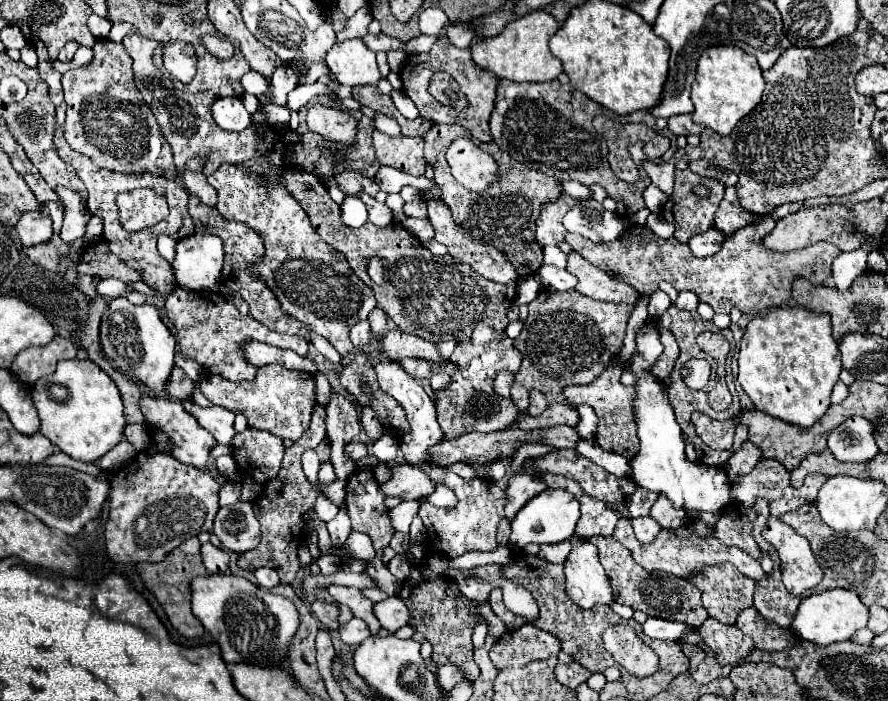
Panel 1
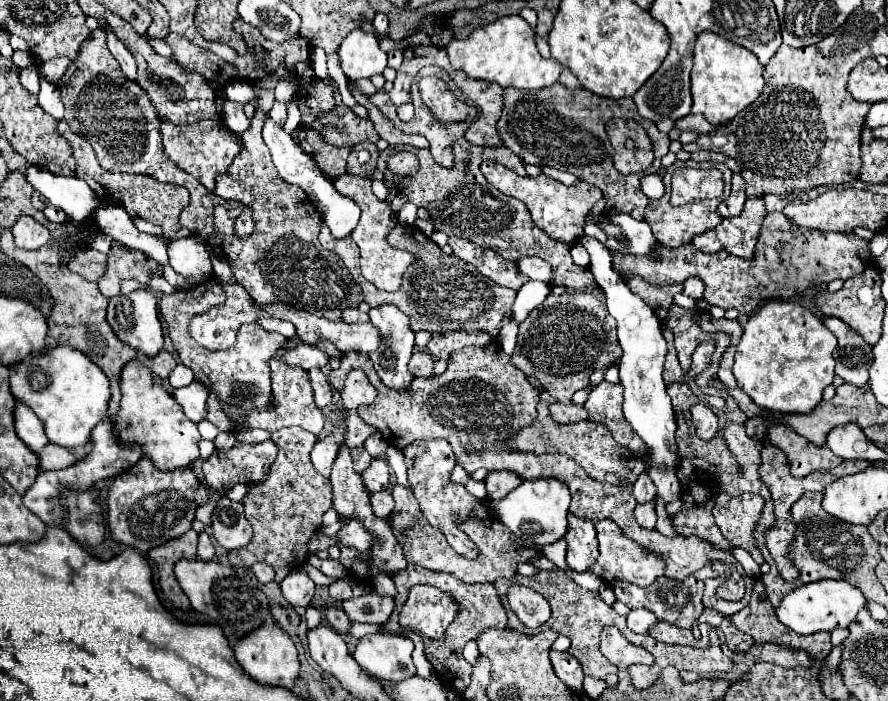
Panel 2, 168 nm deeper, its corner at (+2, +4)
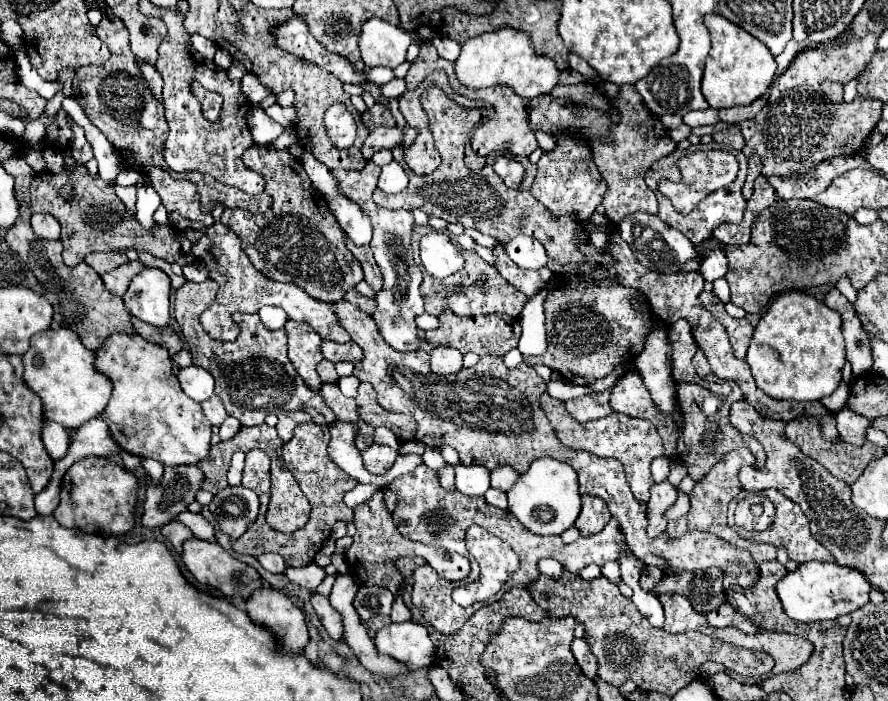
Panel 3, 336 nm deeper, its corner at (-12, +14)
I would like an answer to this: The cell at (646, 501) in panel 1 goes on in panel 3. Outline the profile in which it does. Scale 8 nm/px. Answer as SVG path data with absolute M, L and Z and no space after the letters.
M658 457L652 461L652 477L656 483L664 481L668 477L668 465L670 465L670 459L668 457Z

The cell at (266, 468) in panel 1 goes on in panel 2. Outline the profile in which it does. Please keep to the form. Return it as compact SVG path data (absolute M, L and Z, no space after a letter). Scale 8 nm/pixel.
M262 441L262 443L236 443L228 451L214 451L204 463L202 463L202 479L200 487L194 495L196 505L202 505L210 499L210 491L226 493L236 483L264 483L266 475L270 471L270 465L276 459L276 445L274 441Z

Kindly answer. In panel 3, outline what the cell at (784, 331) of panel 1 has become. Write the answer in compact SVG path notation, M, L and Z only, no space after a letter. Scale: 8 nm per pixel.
M788 291L782 293L770 309L760 317L754 337L748 347L746 361L752 369L756 385L774 399L786 401L820 401L822 397L830 395L842 381L842 367L846 363L844 351L844 337L842 337L842 317L840 313L826 307L812 295L802 291Z

